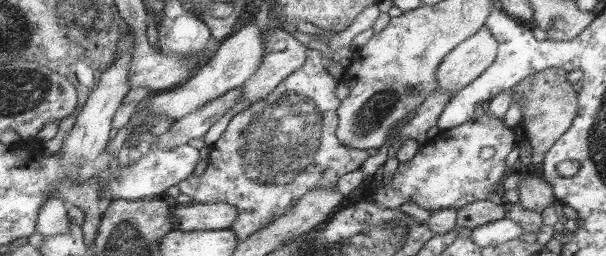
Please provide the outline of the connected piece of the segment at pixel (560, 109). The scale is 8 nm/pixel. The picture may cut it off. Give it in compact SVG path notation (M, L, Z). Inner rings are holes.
M552 68L544 69L544 72L534 73L527 80L512 88L512 103L520 102L522 117L517 125L523 125L526 135L522 137L523 149L529 151L531 164L538 165L546 159L547 153L571 128L572 119L575 119L576 111L579 111L579 93L574 91L573 83L568 83L566 70Z

